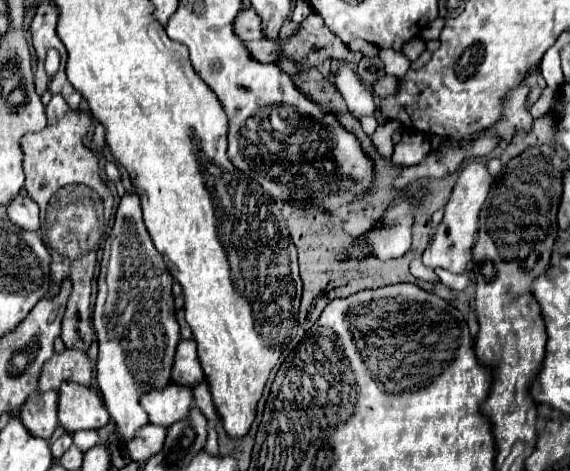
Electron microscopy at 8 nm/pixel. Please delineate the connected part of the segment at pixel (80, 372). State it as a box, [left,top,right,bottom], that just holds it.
[39,349,91,391]

